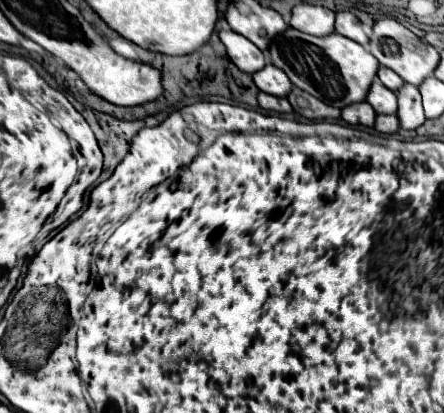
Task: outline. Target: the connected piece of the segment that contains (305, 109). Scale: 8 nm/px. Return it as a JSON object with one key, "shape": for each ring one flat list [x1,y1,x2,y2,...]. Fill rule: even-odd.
{"shape":[[294,87,288,95,290,105,294,107,294,111,306,119,340,119,340,109,330,107,326,103,322,103,320,99,314,99,310,93]]}

